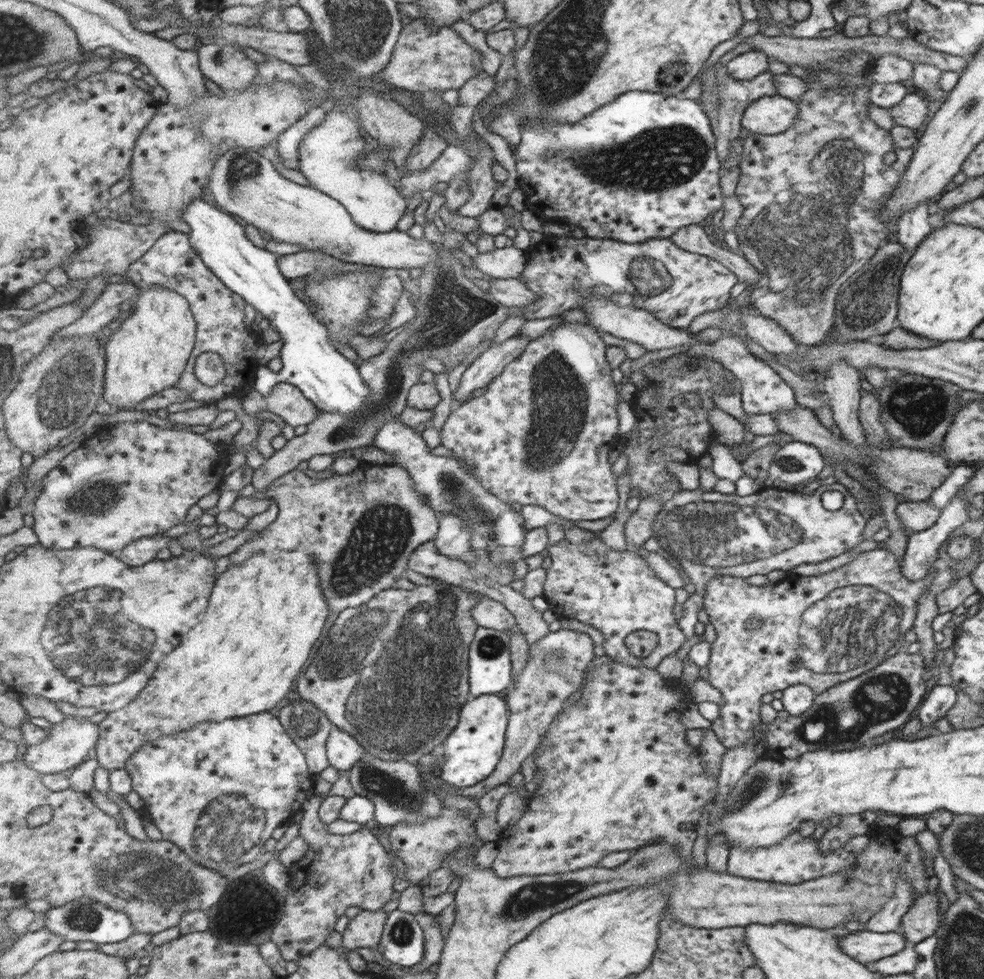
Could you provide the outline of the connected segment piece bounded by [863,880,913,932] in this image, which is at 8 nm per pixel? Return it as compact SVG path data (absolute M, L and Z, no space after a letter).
M897 880L893 887L893 896L879 912L873 914L863 930L871 932L893 932L899 931L900 920L913 902L911 885L905 880Z

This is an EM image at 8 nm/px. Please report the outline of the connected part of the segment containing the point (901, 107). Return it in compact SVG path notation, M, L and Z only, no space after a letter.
M907 93L894 107L887 109L893 122L914 130L927 116L929 100L915 93Z

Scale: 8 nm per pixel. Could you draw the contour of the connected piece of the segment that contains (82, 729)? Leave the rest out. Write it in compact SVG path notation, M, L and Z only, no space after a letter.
M67 716L65 721L55 724L49 730L48 737L41 744L27 747L22 760L29 768L39 771L39 774L42 775L65 772L69 768L83 764L87 758L94 755L93 750L95 750L100 736L100 726L97 723Z

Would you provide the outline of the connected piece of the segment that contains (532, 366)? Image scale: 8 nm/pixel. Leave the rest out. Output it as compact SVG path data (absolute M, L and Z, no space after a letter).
M589 321L586 323L563 323L557 328L548 330L541 338L535 338L528 344L525 353L517 360L511 362L505 371L493 380L485 388L485 392L477 398L473 398L465 404L460 404L452 410L452 414L445 422L441 433L440 448L455 458L464 460L470 472L480 480L483 489L493 493L497 499L501 499L507 505L519 504L523 506L535 505L546 508L555 516L566 518L577 522L577 520L601 520L613 514L617 508L617 492L615 492L615 474L611 472L611 466L607 462L607 454L613 448L615 434L617 434L617 416L615 414L617 406L617 390L615 384L611 382L609 376L609 365L607 362L607 345L597 334L597 328Z

